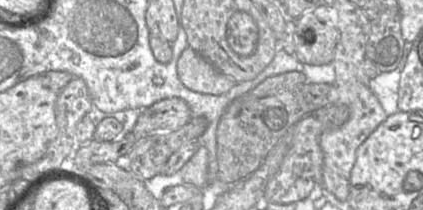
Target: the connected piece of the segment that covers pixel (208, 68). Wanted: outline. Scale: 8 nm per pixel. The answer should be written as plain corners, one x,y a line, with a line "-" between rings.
190,46
184,49
178,59
177,75
188,89
211,95
224,94
236,83
231,77
219,72

